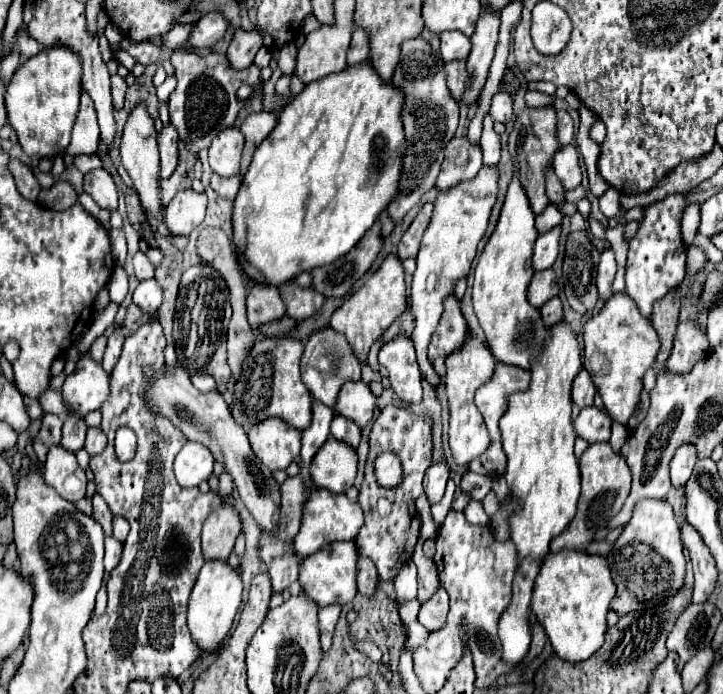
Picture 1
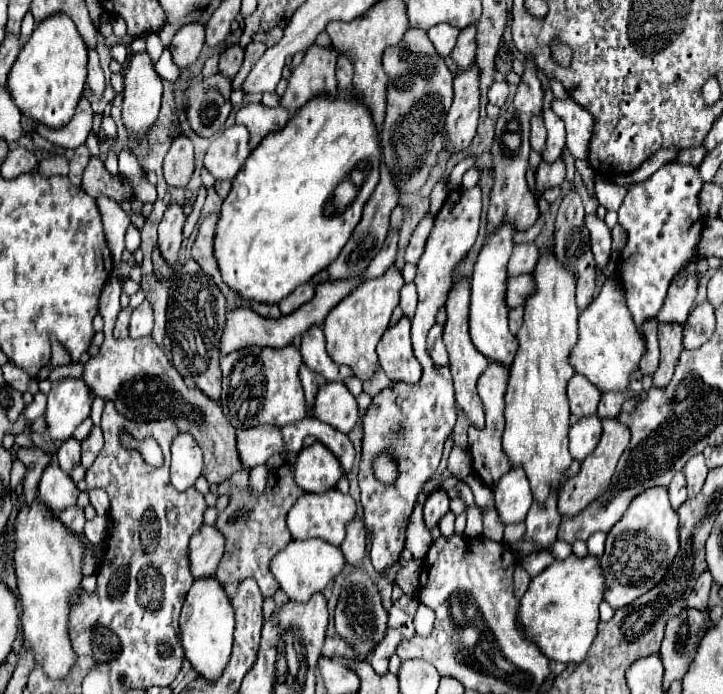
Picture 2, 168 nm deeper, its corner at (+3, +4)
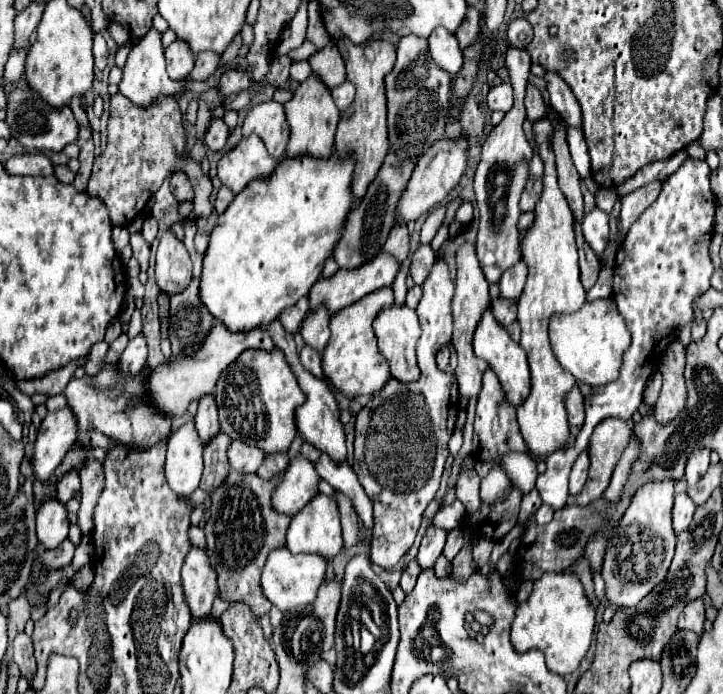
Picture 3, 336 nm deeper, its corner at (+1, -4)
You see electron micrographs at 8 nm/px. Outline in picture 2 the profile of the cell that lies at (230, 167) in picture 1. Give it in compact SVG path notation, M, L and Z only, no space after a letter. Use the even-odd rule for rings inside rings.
M242 125L224 129L208 147L204 165L216 179L234 179L250 155L248 131Z

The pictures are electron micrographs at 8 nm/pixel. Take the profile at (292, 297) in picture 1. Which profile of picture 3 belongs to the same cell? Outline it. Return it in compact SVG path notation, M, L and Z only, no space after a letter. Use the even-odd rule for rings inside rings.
M302 297L296 305L292 305L292 307L288 307L286 311L282 311L280 313L280 323L284 325L284 329L288 329L288 333L298 333L300 331L300 325L302 325L302 321L304 321L304 317L306 317L306 313L308 313L308 309L310 309L310 305L308 305L308 299L306 297Z

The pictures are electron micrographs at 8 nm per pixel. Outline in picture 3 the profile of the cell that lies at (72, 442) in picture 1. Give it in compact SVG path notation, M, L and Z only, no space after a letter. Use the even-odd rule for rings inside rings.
M70 471L70 473L66 473L66 475L60 479L60 483L58 483L58 487L56 487L56 499L58 499L62 505L66 505L78 491L80 491L78 471Z

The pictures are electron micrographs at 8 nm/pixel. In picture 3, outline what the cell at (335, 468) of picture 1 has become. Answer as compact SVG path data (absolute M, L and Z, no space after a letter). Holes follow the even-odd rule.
M296 457L296 461L290 461L282 481L272 493L272 507L280 515L294 517L318 493L318 481L320 477L314 471L314 463Z

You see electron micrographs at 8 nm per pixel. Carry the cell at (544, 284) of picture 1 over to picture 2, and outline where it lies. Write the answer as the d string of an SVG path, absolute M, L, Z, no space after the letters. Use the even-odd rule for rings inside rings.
M532 273L510 277L508 291L506 291L506 303L508 303L508 307L514 309L518 305L524 305L524 301L530 297L530 293L534 293Z

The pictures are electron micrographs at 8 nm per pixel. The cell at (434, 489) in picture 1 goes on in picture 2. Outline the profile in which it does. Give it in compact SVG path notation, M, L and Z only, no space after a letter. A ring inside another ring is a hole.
M438 487L436 491L430 493L430 497L424 503L424 521L426 527L432 527L440 521L440 517L448 511L448 495L442 487Z

